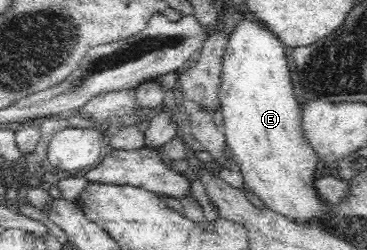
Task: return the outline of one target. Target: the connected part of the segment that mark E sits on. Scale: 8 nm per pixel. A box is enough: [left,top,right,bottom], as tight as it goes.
[219,18,329,224]

